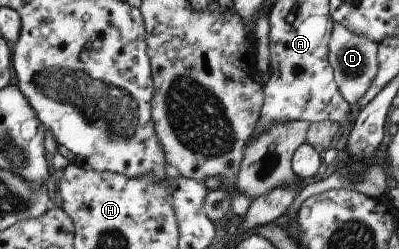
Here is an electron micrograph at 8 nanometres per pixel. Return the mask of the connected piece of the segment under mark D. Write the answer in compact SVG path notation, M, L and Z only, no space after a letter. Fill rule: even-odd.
M333 22L327 46L328 65L332 68L336 87L344 101L348 105L354 105L354 103L358 103L362 99L362 95L364 95L368 85L372 83L376 71L378 71L378 61L376 61L378 45L374 41L370 41L370 39L354 35L350 29L344 29L344 25Z

